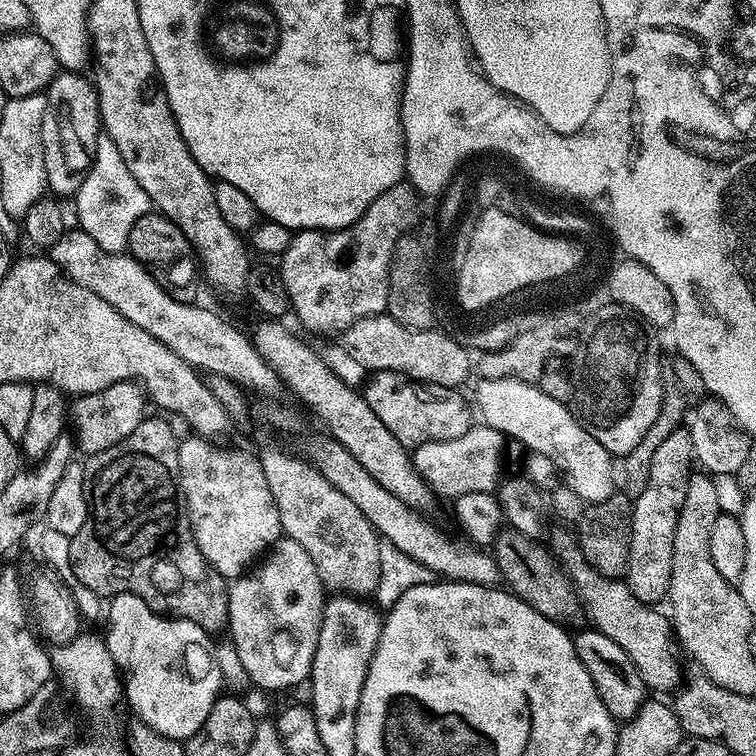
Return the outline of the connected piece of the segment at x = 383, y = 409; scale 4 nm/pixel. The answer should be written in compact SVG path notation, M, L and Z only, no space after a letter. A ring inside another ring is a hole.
M374 372L367 377L362 388L363 396L378 414L382 426L398 438L405 448L415 450L419 444L442 442L450 438L462 438L466 430L474 427L473 409L454 388L443 388L437 384L424 384L421 380L412 380L400 372Z

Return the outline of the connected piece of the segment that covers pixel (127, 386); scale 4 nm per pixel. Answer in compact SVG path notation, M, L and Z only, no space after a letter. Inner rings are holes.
M123 380L97 392L77 395L75 400L70 412L74 417L74 424L76 420L77 432L74 434L78 448L79 451L81 448L84 454L110 450L110 446L122 442L126 434L139 433L146 419L146 413L144 413L146 393L143 387L134 380Z

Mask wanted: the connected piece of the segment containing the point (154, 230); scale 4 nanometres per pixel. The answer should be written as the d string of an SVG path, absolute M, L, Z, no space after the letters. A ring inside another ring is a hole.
M151 210L144 217L138 218L138 222L135 222L133 229L130 230L126 252L152 275L154 282L158 282L162 290L166 290L178 302L191 304L197 299L195 284L196 272L198 276L198 257L192 250L192 243L186 238L186 234L182 234L182 230L178 230L178 226L174 226L174 222L170 222L159 212Z

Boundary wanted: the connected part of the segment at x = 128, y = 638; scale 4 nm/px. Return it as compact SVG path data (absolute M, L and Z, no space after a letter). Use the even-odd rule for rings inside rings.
M129 592L107 601L106 620L107 616L106 643L122 677L122 696L132 707L131 715L166 738L187 740L206 722L206 714L222 692L213 637L194 622L155 612Z

